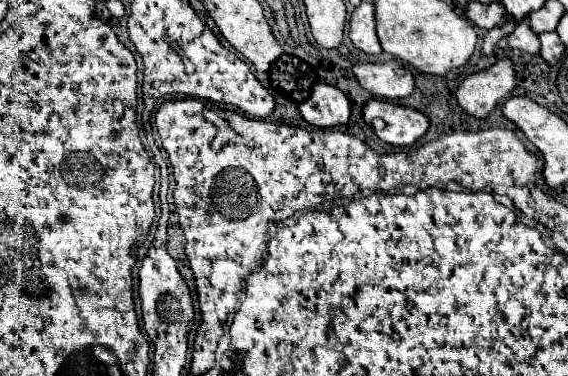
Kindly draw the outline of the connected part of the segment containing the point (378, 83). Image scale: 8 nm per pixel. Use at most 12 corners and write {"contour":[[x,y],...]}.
{"contour":[[399,61],[357,63],[361,87],[375,97],[401,99],[415,91]]}

